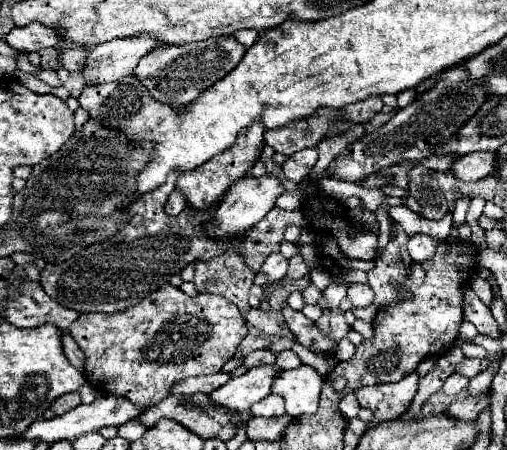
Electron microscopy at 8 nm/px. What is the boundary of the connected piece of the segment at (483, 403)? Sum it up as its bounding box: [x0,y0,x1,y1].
[445,392,491,420]

